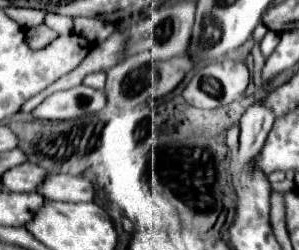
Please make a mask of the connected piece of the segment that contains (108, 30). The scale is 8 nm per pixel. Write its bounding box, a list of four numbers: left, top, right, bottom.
[75,18,115,42]

